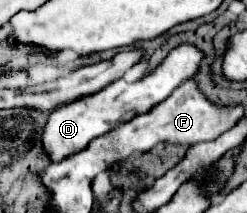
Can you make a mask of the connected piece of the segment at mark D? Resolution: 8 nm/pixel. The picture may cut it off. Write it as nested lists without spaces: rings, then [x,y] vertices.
[[[180,44],[174,50],[170,50],[170,54],[144,78],[140,78],[132,84],[120,78],[98,94],[90,94],[86,98],[78,98],[78,102],[60,106],[58,110],[54,110],[50,114],[46,128],[42,132],[44,150],[50,154],[52,162],[58,162],[62,158],[76,154],[78,150],[86,148],[90,144],[90,140],[94,140],[96,136],[102,136],[102,134],[114,130],[120,122],[128,122],[134,116],[148,112],[158,102],[166,100],[174,88],[178,88],[182,82],[190,80],[200,70],[202,60],[204,60],[204,52],[200,52],[200,48],[196,48],[192,44]]]

